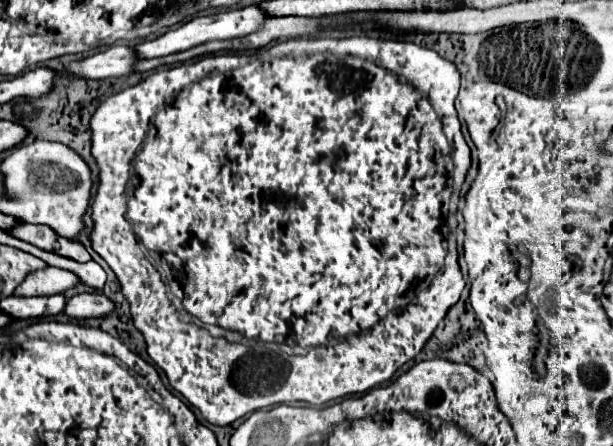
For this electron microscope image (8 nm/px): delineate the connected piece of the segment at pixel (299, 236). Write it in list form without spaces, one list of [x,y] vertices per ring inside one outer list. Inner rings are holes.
[[[369,36],[293,38],[261,48],[251,56],[215,54],[191,64],[181,64],[169,70],[153,72],[147,80],[109,96],[105,102],[97,106],[89,120],[91,156],[95,158],[95,164],[99,168],[99,186],[91,204],[91,248],[101,258],[105,258],[109,268],[117,274],[121,292],[127,298],[129,308],[133,312],[133,324],[143,334],[147,354],[151,356],[151,360],[167,374],[169,384],[179,394],[183,394],[195,408],[199,408],[199,412],[209,424],[229,426],[255,410],[275,404],[307,402],[311,406],[323,406],[325,402],[335,398],[363,394],[373,386],[387,382],[405,362],[409,362],[421,352],[421,348],[433,336],[441,318],[459,300],[461,290],[465,288],[465,278],[459,270],[457,247],[448,247],[447,252],[447,238],[443,232],[447,226],[453,185],[464,183],[471,164],[470,148],[455,112],[454,102],[458,93],[459,72],[455,64],[441,58],[435,50],[417,46],[413,42],[379,40]],[[141,246],[147,252],[147,258],[141,252]],[[161,280],[169,288],[169,300],[165,296],[165,284]],[[419,292],[423,292],[423,298],[417,302],[415,296],[419,296]],[[182,310],[191,314],[193,318],[199,318],[203,324],[215,324],[229,332],[257,336],[263,342],[311,346],[311,352],[307,352],[305,356],[289,356],[283,350],[259,350],[245,344],[229,344],[225,338],[213,338],[205,328],[197,328],[195,324],[185,324],[179,320]]]

